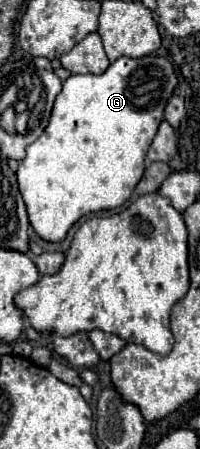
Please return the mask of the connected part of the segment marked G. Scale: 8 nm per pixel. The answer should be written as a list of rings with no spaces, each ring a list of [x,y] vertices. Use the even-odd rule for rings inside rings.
[[[147,55],[141,59],[121,57],[101,75],[71,75],[57,95],[49,125],[43,135],[27,147],[27,157],[19,161],[19,191],[27,205],[35,233],[51,243],[65,239],[67,231],[83,217],[101,209],[123,205],[145,169],[145,153],[163,119],[163,109],[177,85],[177,77],[167,59]]]

